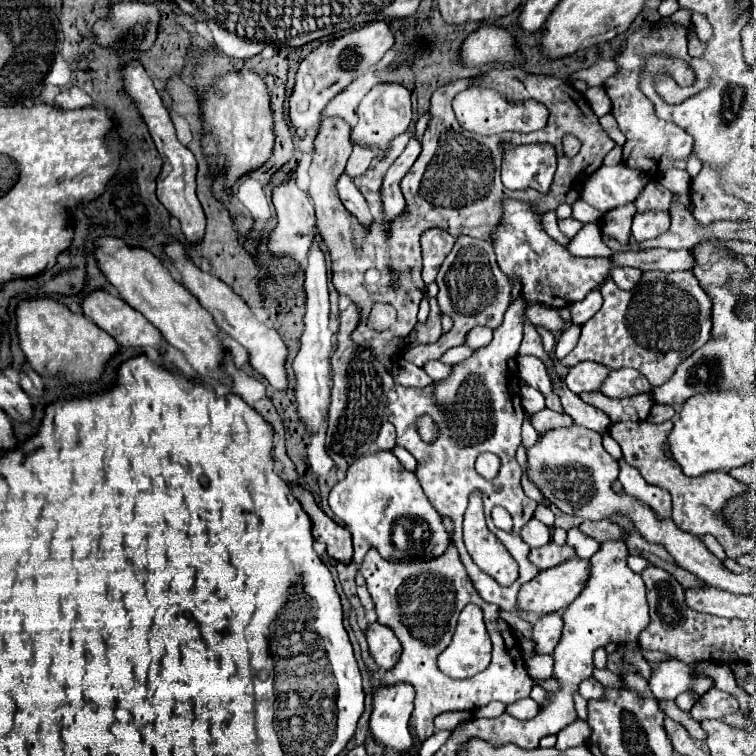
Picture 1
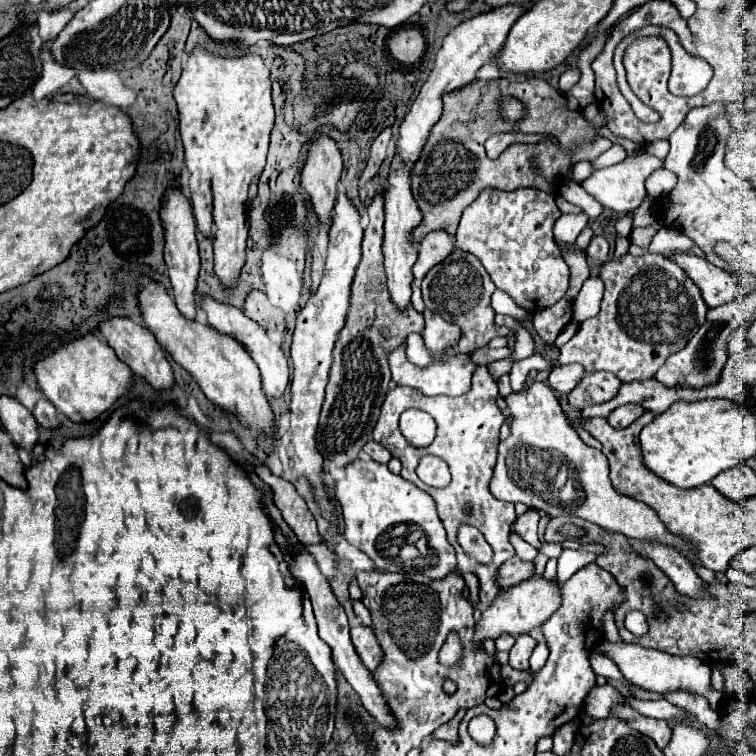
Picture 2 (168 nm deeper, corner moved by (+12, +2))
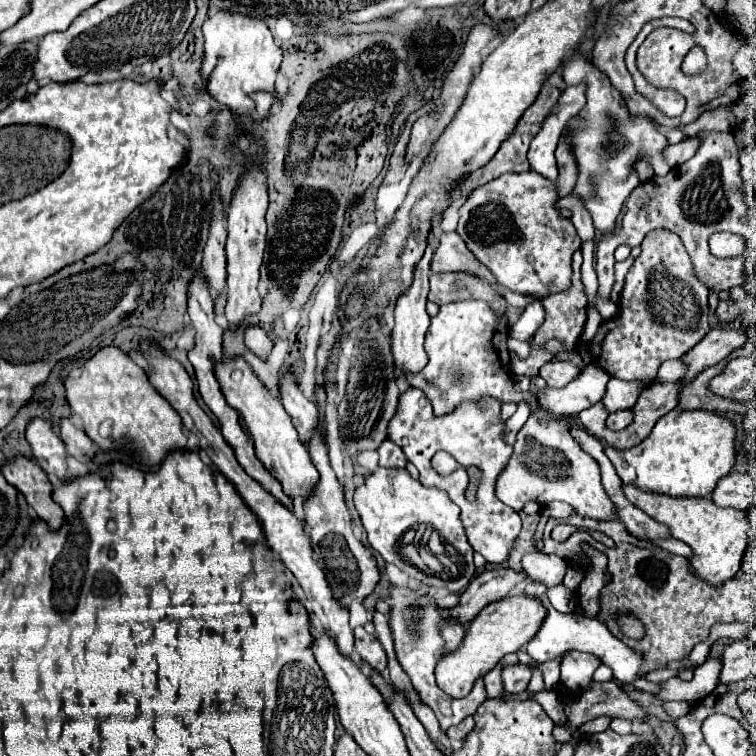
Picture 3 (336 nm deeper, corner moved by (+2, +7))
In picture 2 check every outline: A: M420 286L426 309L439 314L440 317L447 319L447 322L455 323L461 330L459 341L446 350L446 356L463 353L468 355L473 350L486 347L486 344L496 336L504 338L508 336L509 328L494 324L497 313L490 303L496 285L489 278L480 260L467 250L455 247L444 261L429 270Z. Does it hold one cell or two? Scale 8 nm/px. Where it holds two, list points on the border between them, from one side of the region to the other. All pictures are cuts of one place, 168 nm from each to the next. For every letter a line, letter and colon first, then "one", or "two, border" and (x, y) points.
A: one

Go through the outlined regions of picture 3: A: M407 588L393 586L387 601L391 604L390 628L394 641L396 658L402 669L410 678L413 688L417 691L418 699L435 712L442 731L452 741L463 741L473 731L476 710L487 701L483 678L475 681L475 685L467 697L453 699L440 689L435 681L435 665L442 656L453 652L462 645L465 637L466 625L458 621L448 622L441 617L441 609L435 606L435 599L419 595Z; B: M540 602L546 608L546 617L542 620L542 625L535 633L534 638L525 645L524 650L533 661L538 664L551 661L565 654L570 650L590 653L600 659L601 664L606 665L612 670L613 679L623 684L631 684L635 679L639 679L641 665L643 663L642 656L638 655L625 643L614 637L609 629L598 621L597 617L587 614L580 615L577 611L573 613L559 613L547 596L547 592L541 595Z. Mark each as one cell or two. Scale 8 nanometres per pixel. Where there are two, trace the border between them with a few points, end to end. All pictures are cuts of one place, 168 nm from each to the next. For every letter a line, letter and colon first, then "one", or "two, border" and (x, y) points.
A: two, border (472, 716), (469, 715), (445, 731)
B: one

